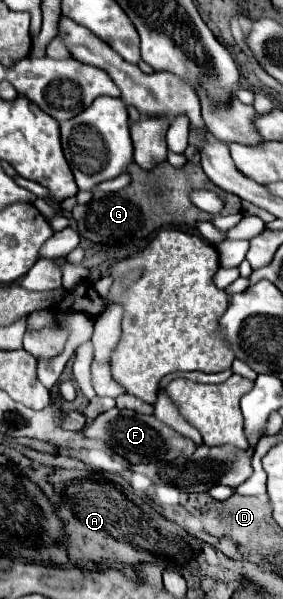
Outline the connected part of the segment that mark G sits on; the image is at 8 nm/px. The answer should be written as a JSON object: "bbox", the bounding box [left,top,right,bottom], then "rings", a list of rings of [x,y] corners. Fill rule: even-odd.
{"bbox":[72,161,240,249],"rings":[[[168,161],[160,163],[152,171],[142,171],[136,163],[128,165],[128,173],[132,175],[132,183],[118,191],[118,193],[102,193],[94,191],[94,197],[86,205],[76,205],[72,209],[72,219],[76,223],[78,235],[102,249],[126,249],[126,247],[140,247],[140,241],[148,239],[150,233],[160,229],[162,225],[188,225],[194,227],[198,221],[212,221],[214,215],[200,211],[192,201],[190,193],[196,189],[208,189],[218,193],[224,199],[224,209],[220,215],[240,213],[240,199],[236,195],[224,193],[222,189],[214,187],[210,179],[204,175],[200,165],[188,163],[182,169],[172,167]],[[158,189],[168,189],[168,197],[158,193]]]}

